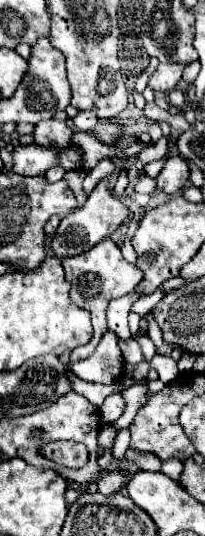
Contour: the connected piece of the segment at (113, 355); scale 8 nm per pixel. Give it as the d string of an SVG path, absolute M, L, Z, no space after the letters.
M107 331L91 357L71 363L71 371L89 383L111 385L123 377L123 355L119 349L119 337L113 331Z

